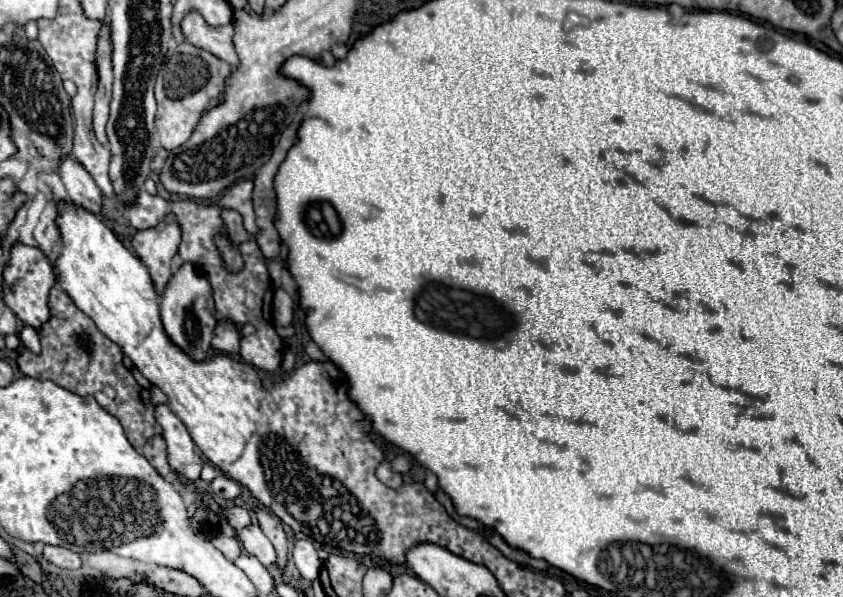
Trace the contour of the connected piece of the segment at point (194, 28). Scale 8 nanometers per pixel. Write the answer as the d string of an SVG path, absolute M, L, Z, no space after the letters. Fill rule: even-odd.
M189 13L181 21L181 29L191 45L217 55L219 59L223 59L231 67L237 67L239 59L237 59L237 53L233 47L233 25L211 27L203 21L201 15Z

